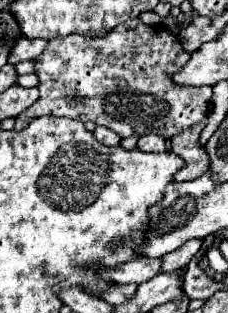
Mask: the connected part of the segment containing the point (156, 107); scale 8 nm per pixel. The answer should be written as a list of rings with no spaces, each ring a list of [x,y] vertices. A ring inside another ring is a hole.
[[[140,19],[124,21],[122,25],[114,27],[112,33],[108,33],[102,39],[88,39],[78,35],[68,35],[62,39],[50,39],[46,49],[34,59],[36,63],[36,77],[38,77],[38,89],[40,89],[40,101],[26,109],[26,113],[20,113],[16,117],[16,131],[22,131],[34,117],[42,115],[56,115],[56,117],[68,117],[76,121],[94,121],[96,125],[104,125],[118,133],[120,137],[130,135],[146,135],[146,133],[158,133],[160,137],[174,137],[182,129],[188,129],[190,125],[202,121],[208,115],[210,99],[212,99],[212,87],[178,87],[170,85],[170,73],[176,73],[182,69],[182,65],[188,61],[190,53],[186,53],[180,45],[178,35],[174,35],[170,29],[158,25],[146,25]]]

